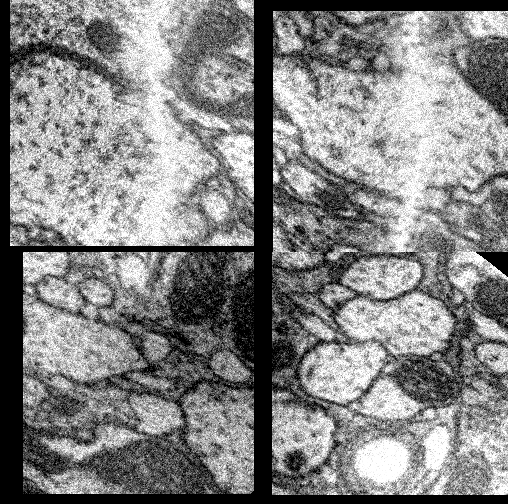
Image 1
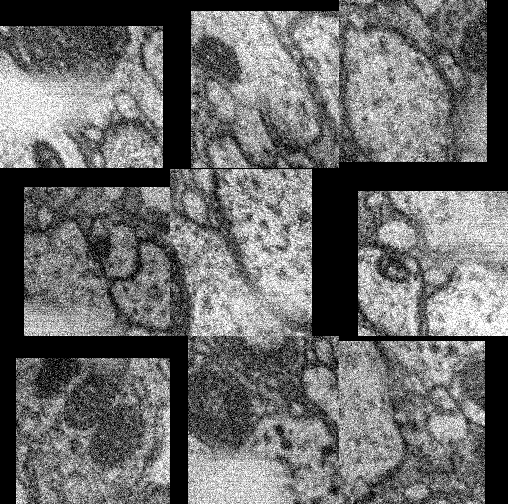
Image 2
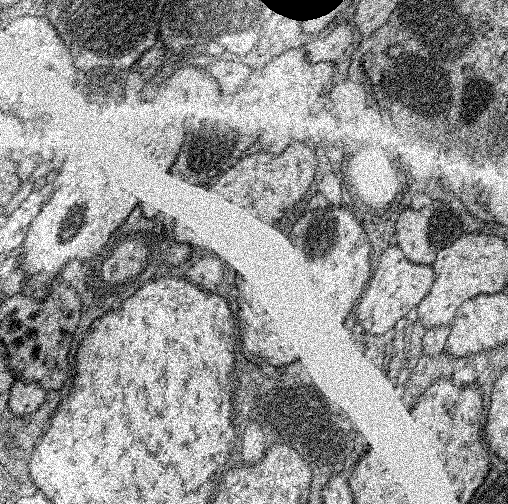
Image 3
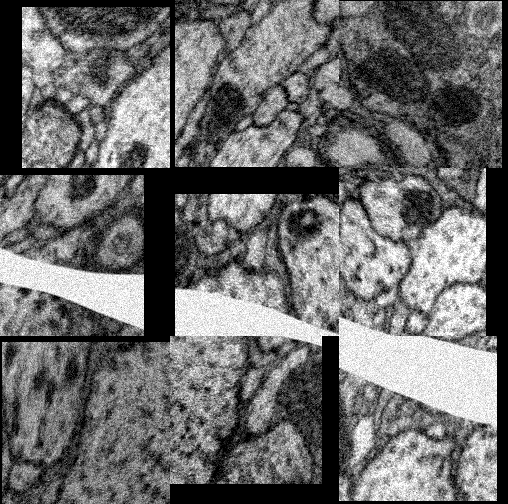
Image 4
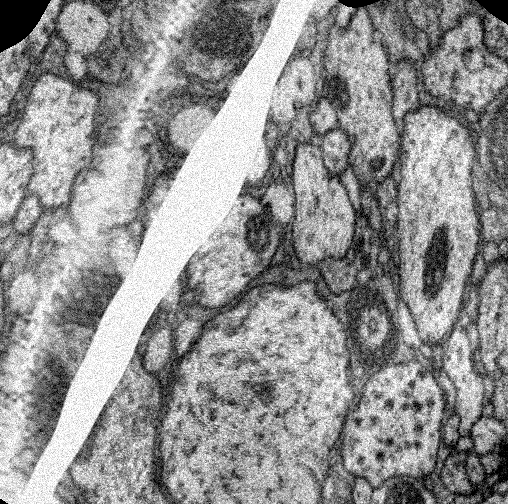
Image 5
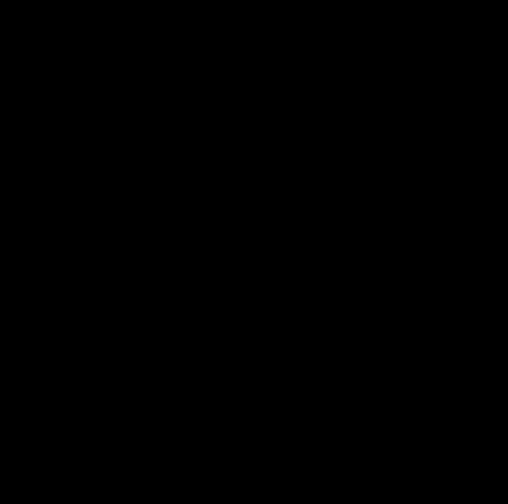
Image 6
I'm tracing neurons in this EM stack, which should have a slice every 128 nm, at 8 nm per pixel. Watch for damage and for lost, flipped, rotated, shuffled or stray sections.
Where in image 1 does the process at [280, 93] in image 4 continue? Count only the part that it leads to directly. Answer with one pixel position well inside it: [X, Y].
[52, 291]

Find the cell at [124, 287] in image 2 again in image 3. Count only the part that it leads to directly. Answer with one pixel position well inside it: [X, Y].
[325, 273]

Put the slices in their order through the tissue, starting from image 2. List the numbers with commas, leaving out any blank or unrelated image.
2, 5, 4, 3, 1

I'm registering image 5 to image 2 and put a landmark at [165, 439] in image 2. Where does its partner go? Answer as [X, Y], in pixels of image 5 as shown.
[288, 72]

